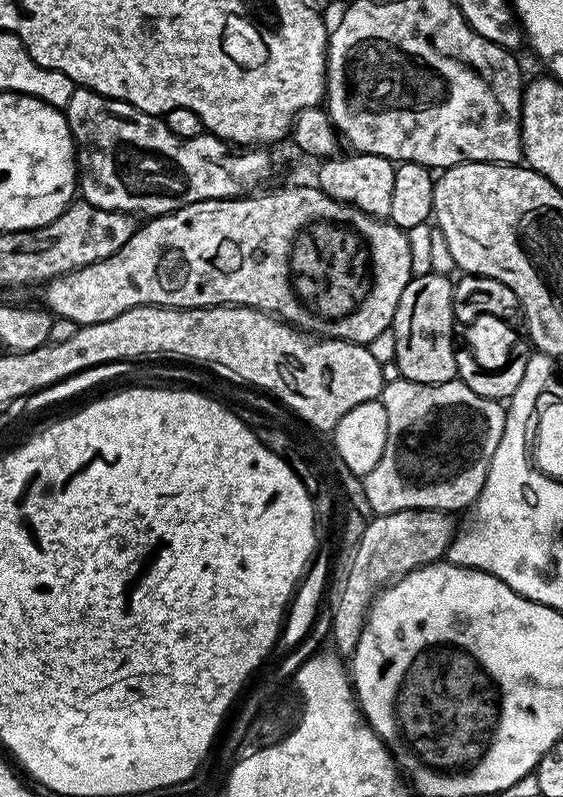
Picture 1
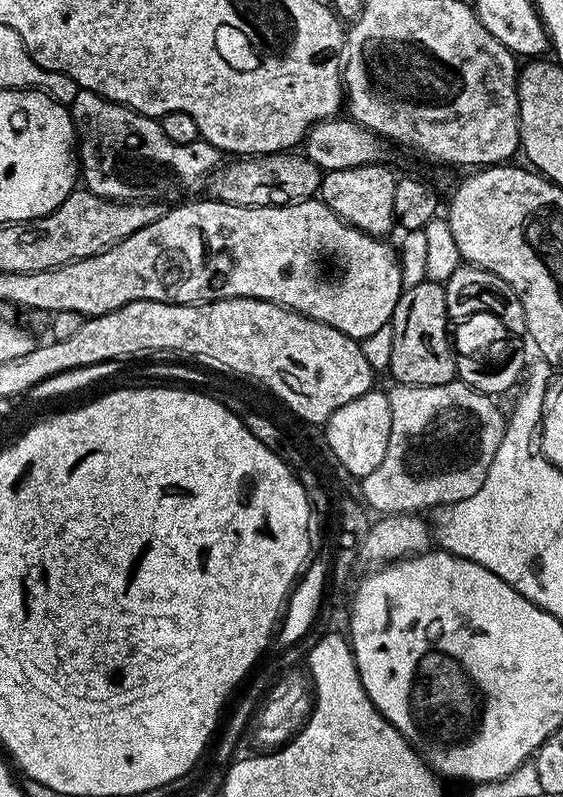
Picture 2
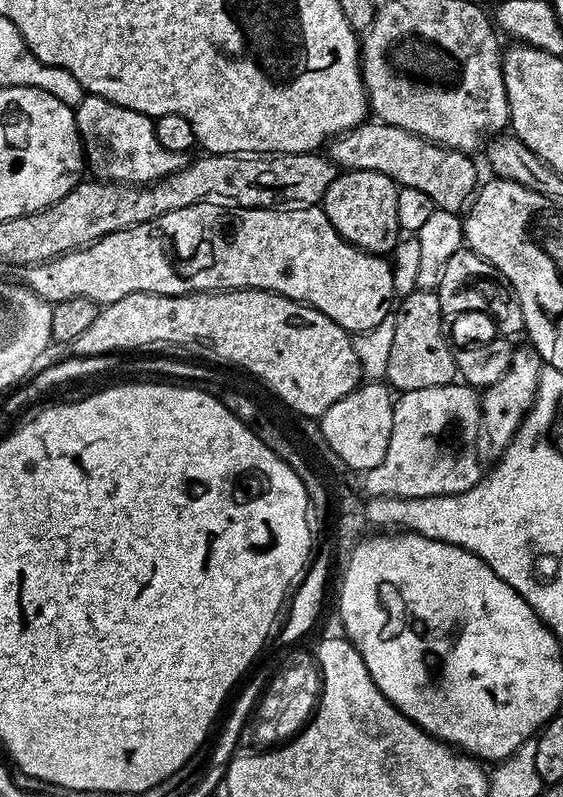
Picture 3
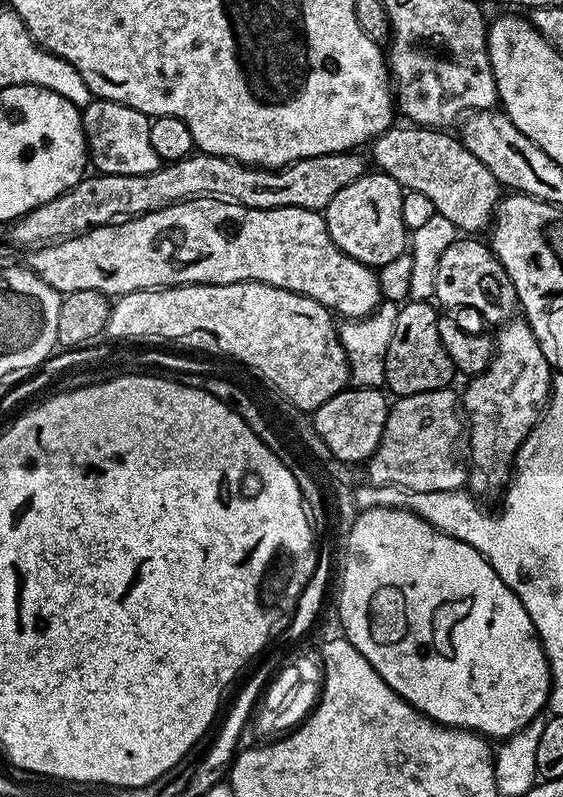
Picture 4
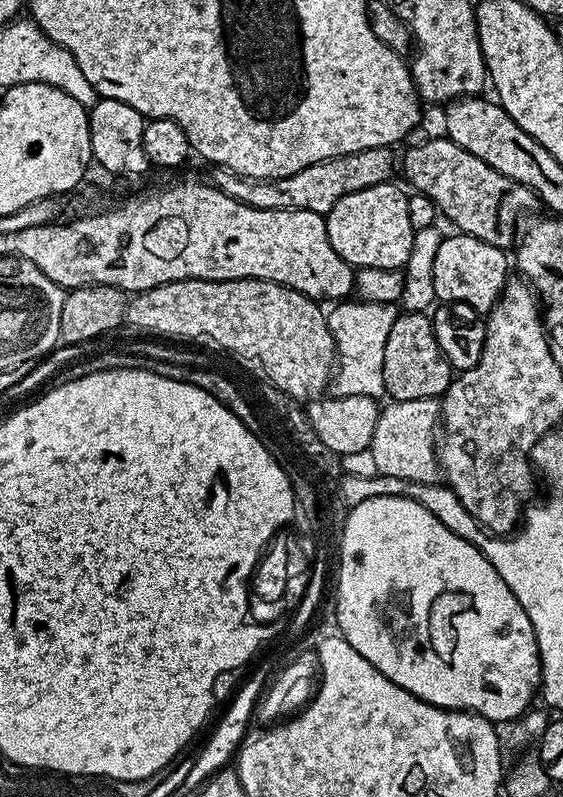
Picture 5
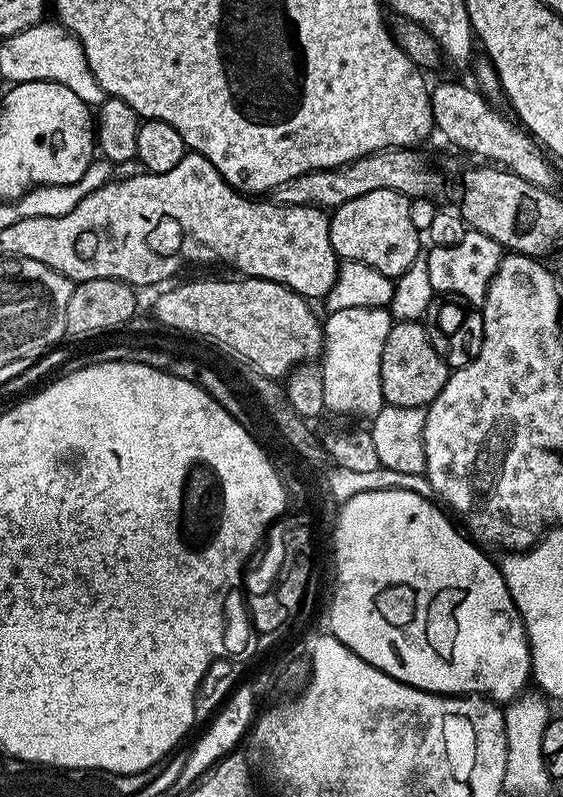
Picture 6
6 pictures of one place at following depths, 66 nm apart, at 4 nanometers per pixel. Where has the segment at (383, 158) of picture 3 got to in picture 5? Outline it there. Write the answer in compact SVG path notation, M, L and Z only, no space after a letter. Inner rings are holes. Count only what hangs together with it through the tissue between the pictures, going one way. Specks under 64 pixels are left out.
M441 138L441 140L424 140L421 144L416 144L413 148L408 148L402 152L402 172L404 176L413 184L415 191L421 196L429 196L436 203L437 213L444 216L453 224L457 233L473 236L482 242L490 242L490 246L498 246L505 250L513 247L517 239L516 219L524 216L527 212L532 212L538 208L538 197L531 192L524 184L515 184L506 174L498 174L494 166L486 166L482 158L474 158L470 150L462 150L453 140Z

